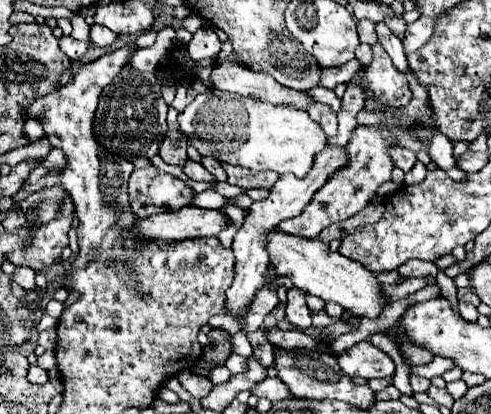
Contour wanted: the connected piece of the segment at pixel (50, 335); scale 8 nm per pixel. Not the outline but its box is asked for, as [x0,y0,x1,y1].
[38,328,56,350]

